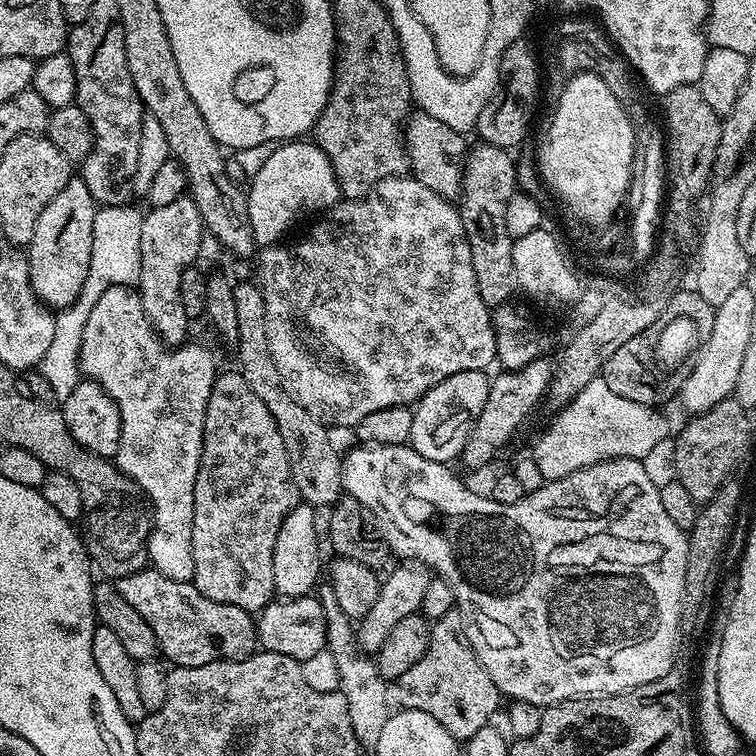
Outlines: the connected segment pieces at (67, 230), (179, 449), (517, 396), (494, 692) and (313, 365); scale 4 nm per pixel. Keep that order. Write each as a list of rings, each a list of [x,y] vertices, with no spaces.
[[[73,178],[58,190],[54,202],[42,210],[34,238],[26,245],[30,282],[40,303],[53,309],[70,307],[78,298],[90,270],[90,246],[94,234],[95,198],[86,190],[86,182]]]
[[[114,286],[94,302],[80,343],[80,370],[87,379],[102,385],[120,408],[122,438],[114,463],[138,485],[152,509],[152,533],[148,536],[148,559],[166,578],[191,581],[194,574],[194,482],[202,454],[206,402],[218,375],[216,360],[208,348],[185,342],[169,346],[154,330],[142,310],[139,291],[132,286]]]
[[[541,358],[521,368],[497,371],[497,376],[491,377],[486,394],[486,406],[482,406],[482,414],[478,414],[478,422],[474,422],[474,430],[470,430],[470,438],[462,453],[462,461],[464,460],[466,467],[486,467],[495,458],[496,451],[511,442],[512,435],[535,410],[536,403],[540,399],[545,399],[553,371],[553,361]]]
[[[459,610],[447,612],[432,624],[426,654],[422,654],[422,658],[418,658],[418,662],[400,676],[398,687],[399,703],[403,707],[430,714],[430,718],[434,718],[434,722],[442,722],[458,742],[467,742],[478,730],[489,727],[491,720],[488,719],[502,701],[498,686],[494,686],[490,674],[486,674],[482,662],[472,650],[466,631],[466,616]]]
[[[411,175],[391,176],[375,184],[371,192],[361,200],[341,199],[340,203],[328,209],[316,222],[297,244],[281,242],[265,247],[259,253],[261,276],[258,277],[266,298],[266,330],[274,366],[278,366],[278,374],[289,394],[302,407],[310,410],[312,416],[317,416],[326,426],[337,424],[340,428],[351,429],[362,422],[366,414],[374,414],[374,410],[386,410],[386,406],[415,405],[417,400],[438,386],[438,382],[450,378],[450,374],[462,374],[466,370],[484,372],[494,364],[496,331],[492,328],[492,312],[478,290],[470,242],[466,238],[459,207],[453,201],[439,196],[430,190],[430,186],[422,186],[422,182]]]

